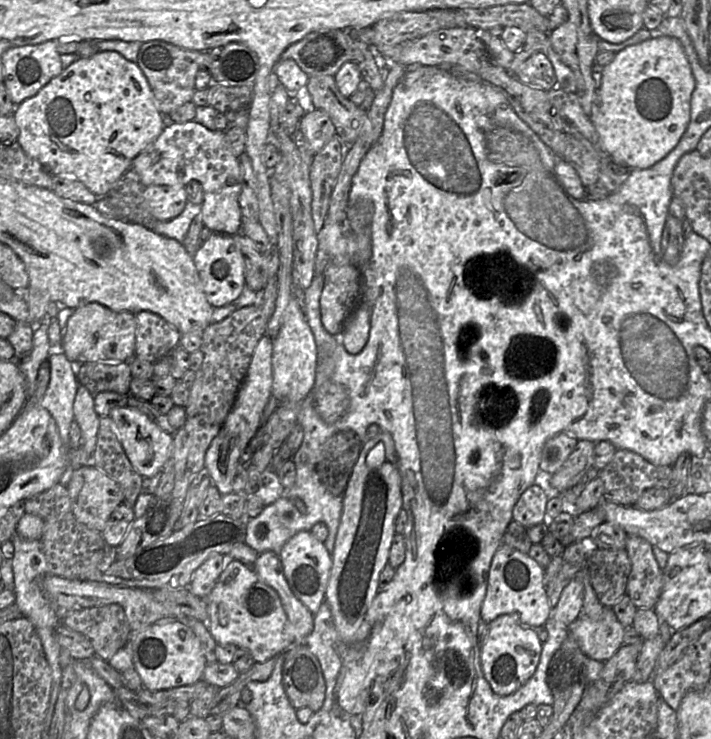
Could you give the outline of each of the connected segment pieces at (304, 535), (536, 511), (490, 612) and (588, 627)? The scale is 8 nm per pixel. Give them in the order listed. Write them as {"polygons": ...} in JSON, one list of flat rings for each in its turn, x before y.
{"polygons":[[[301,531,284,544,279,553,279,558,291,591,314,616,325,601,332,567,331,555,329,555,324,543,316,539,310,532]],[[539,471,534,483,520,495,513,507,513,520,526,529,548,520,546,504,551,493,548,488,549,476]],[[500,544,490,565,485,598,481,605,481,619,489,624,502,614,517,615,520,621,532,627,545,626,552,615,543,584,544,569,528,554]],[[612,608,605,609,603,616,598,620,582,613,567,628,581,651,594,660,607,661,623,645,625,628,618,621]]]}

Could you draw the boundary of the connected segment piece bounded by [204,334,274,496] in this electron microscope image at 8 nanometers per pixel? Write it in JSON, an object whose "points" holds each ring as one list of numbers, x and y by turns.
{"points":[[265,334,253,354,247,374,237,392,234,404,230,409,218,435,213,439,205,456,204,468,208,472,211,485,223,495,233,493,233,480,241,467,239,459,250,440,260,427,263,410,272,396,274,340]]}

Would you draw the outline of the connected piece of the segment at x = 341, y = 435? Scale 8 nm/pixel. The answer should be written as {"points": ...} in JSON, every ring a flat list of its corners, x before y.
{"points":[[352,430,340,431,323,444,316,472,321,483,333,496,343,497,362,446]]}

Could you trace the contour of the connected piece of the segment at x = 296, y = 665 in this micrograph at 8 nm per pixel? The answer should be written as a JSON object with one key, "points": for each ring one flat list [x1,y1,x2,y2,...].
{"points":[[295,643,284,653,282,685,291,705,296,709,321,709,326,684,319,661,304,643]]}

